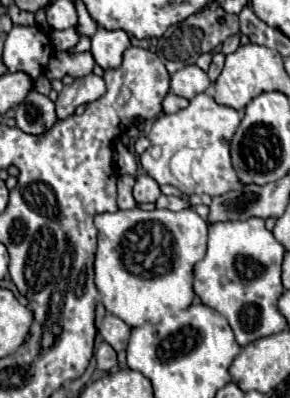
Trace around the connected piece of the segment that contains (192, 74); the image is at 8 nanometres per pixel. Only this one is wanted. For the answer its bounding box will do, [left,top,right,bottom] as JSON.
[171,65,211,99]

